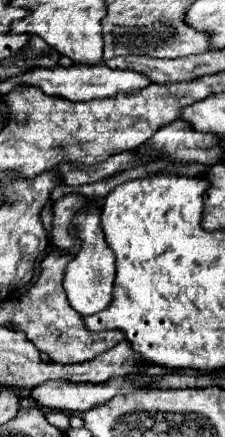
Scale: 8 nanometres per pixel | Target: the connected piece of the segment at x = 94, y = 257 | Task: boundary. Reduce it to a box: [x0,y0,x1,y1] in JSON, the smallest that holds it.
[64,206,116,316]

